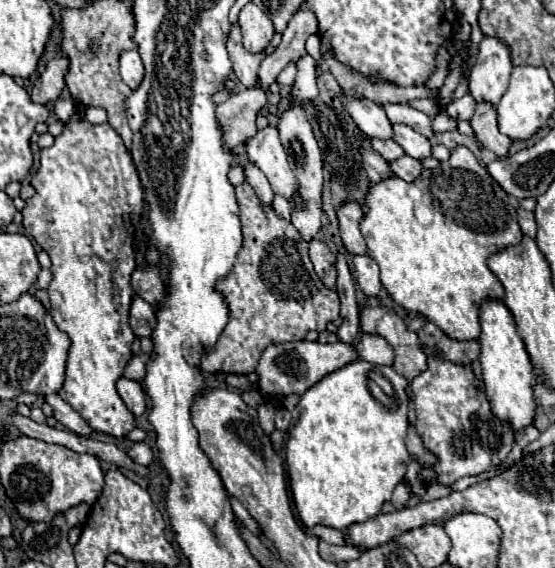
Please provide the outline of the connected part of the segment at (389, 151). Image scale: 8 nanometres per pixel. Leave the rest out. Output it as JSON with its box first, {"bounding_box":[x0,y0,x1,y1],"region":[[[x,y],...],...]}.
{"bounding_box":[370,139,404,163],"region":[[[372,139],[370,143],[372,143],[372,149],[374,149],[376,153],[380,153],[388,163],[392,163],[392,161],[396,161],[398,157],[402,157],[402,155],[404,155],[402,147],[400,147],[396,141],[392,141],[392,139],[388,139],[388,141]]]}

